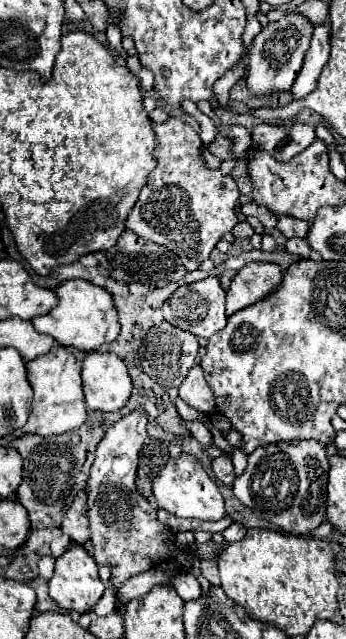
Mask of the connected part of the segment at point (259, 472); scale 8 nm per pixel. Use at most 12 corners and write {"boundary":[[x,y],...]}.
{"boundary":[[315,439],[249,455],[233,495],[307,535],[325,517],[327,449]]}

